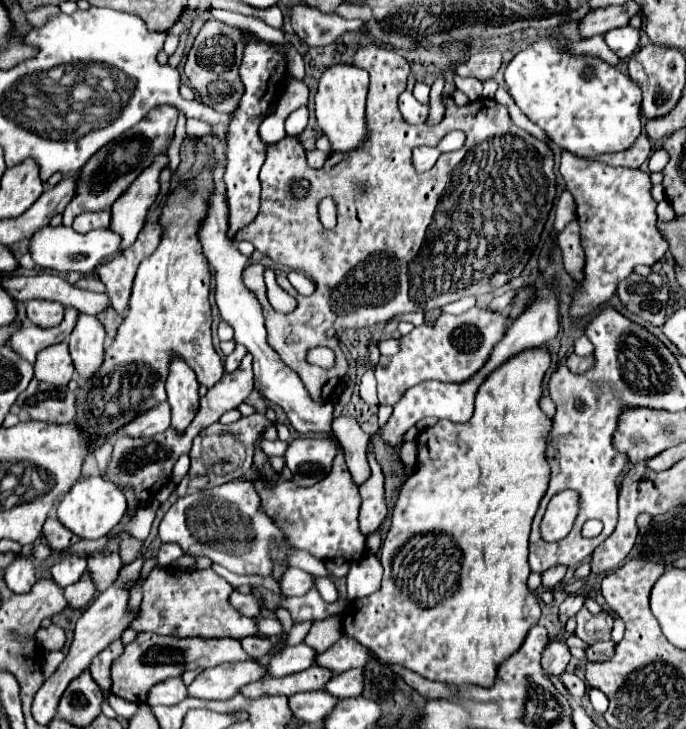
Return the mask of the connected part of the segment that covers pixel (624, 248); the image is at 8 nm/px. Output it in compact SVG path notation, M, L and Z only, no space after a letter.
M571 152L561 154L561 176L577 204L577 220L581 224L581 246L585 250L585 278L575 286L575 304L571 316L585 318L605 304L617 284L625 280L637 264L653 266L667 252L667 240L657 228L655 200L651 196L649 172L627 166L609 166L575 158Z

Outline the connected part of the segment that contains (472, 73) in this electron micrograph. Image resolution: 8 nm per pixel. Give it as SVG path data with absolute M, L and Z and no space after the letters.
M479 52L471 56L465 64L457 66L455 74L460 77L474 77L480 81L492 79L501 66L501 52Z

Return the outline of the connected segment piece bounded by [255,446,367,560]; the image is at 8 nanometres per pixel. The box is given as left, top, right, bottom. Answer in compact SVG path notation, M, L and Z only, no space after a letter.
M339 446L339 454L333 460L333 470L327 478L311 488L295 486L293 482L279 482L275 488L267 490L263 482L255 480L265 512L275 520L275 524L285 532L289 544L295 548L309 550L315 558L347 558L359 560L365 554L365 536L361 536L357 514L359 514L359 488L353 482L351 472L345 464L345 452Z

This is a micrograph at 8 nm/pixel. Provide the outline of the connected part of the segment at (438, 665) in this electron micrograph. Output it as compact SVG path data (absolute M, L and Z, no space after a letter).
M539 346L535 350L523 350L503 362L499 368L495 368L485 382L479 386L475 394L475 412L469 422L465 424L451 424L447 420L439 420L437 424L421 430L417 434L417 448L419 448L419 460L417 460L417 470L409 480L403 484L395 512L393 512L393 526L381 546L381 564L385 568L383 574L383 584L379 592L359 598L355 602L347 604L347 610L341 616L343 630L349 638L357 640L359 644L367 646L379 660L389 662L389 664L399 664L405 668L415 670L417 674L429 678L429 680L441 680L449 682L453 686L465 686L465 684L475 684L483 688L491 688L495 684L495 676L499 670L499 664L505 662L515 650L521 648L521 644L527 638L527 632L539 622L541 618L541 604L535 594L527 588L527 576L529 576L529 532L531 532L531 522L533 516L541 504L541 498L547 492L547 482L551 478L551 468L547 464L545 452L547 452L547 434L553 428L551 418L541 410L541 398L543 398L543 376L551 364L551 354L545 346Z

